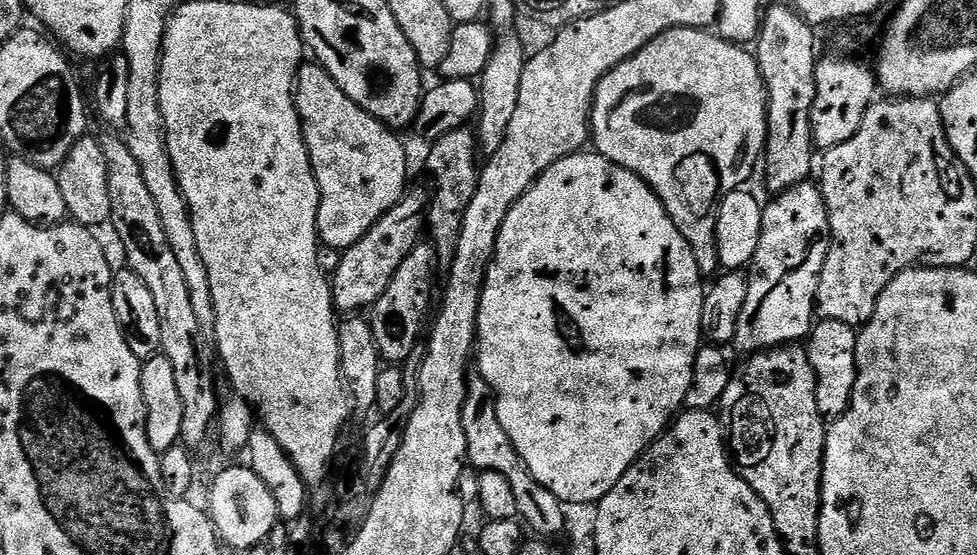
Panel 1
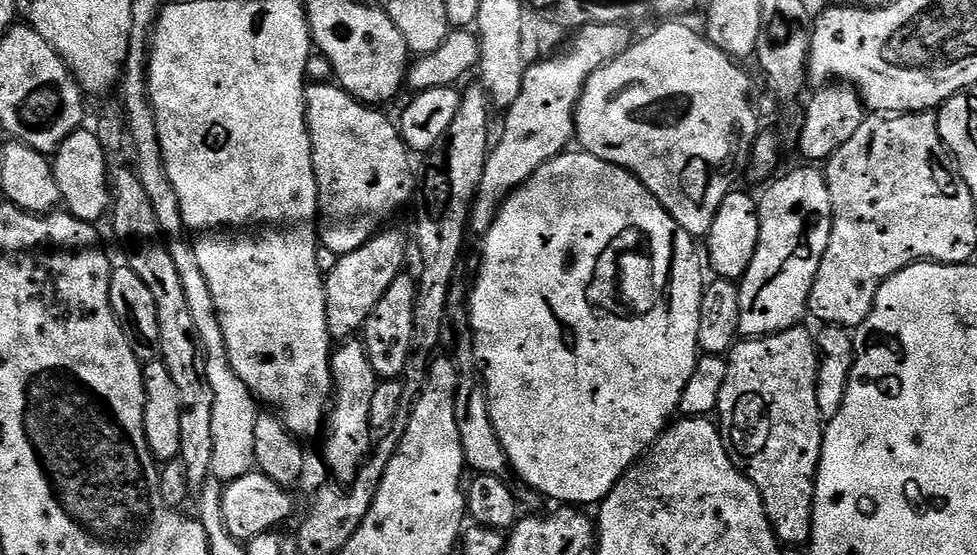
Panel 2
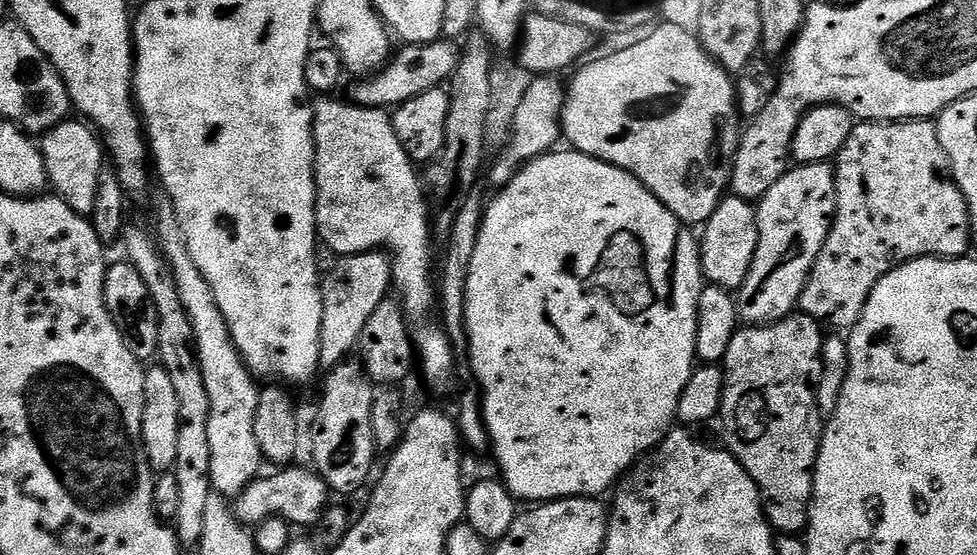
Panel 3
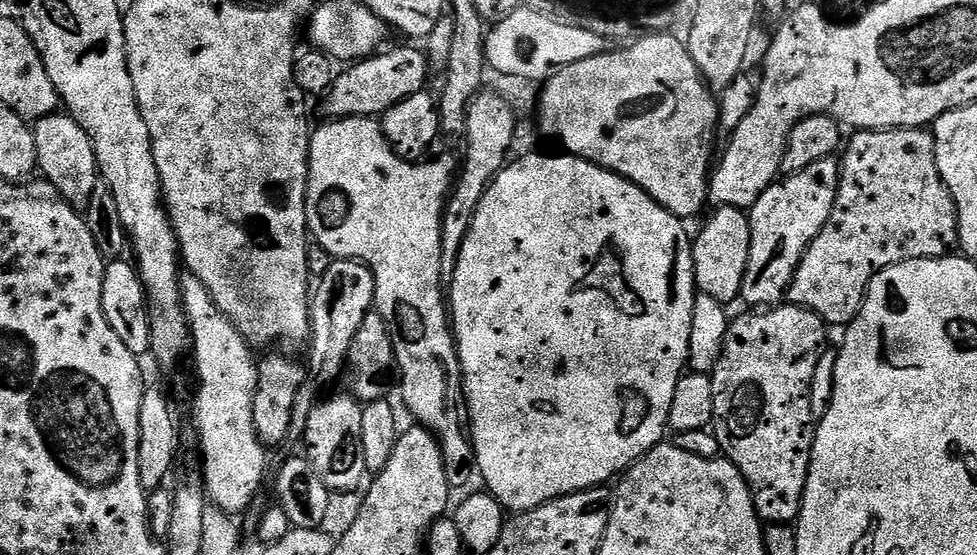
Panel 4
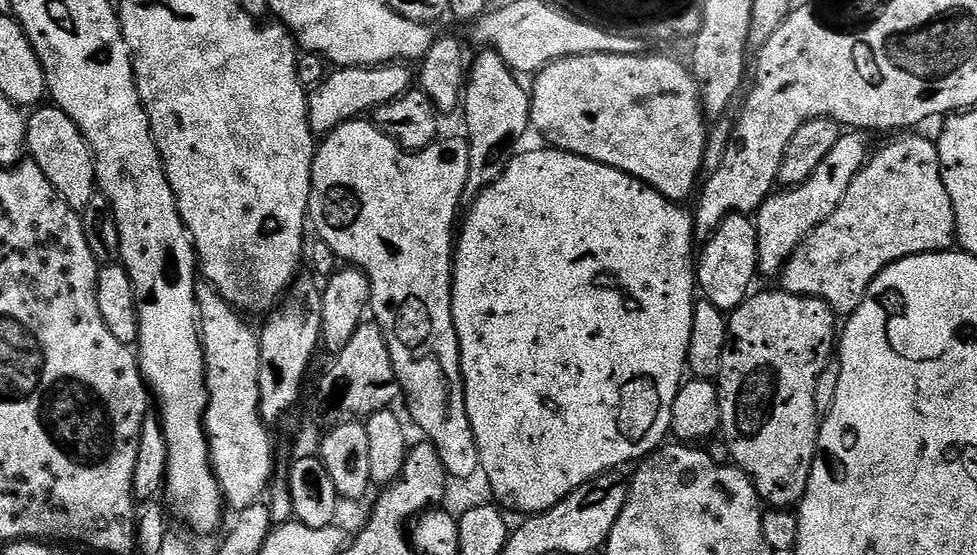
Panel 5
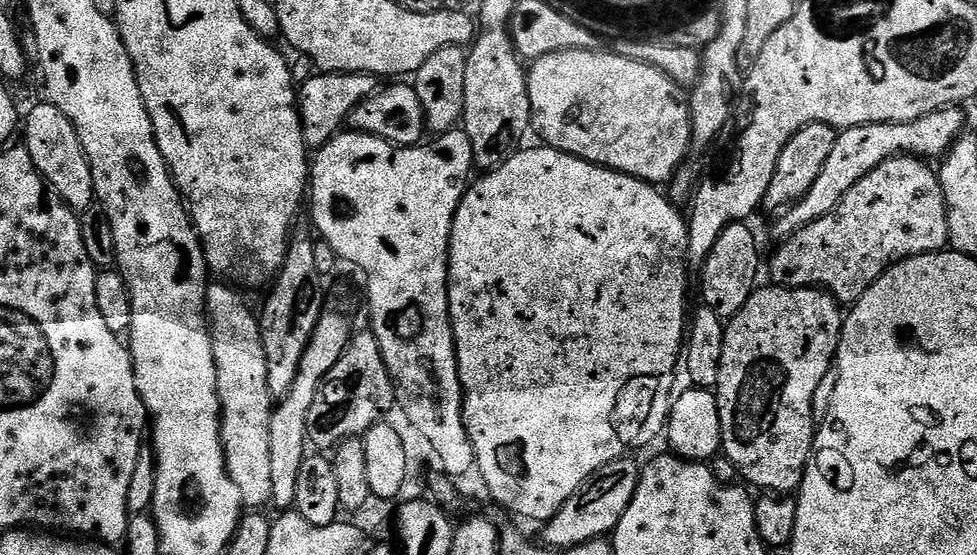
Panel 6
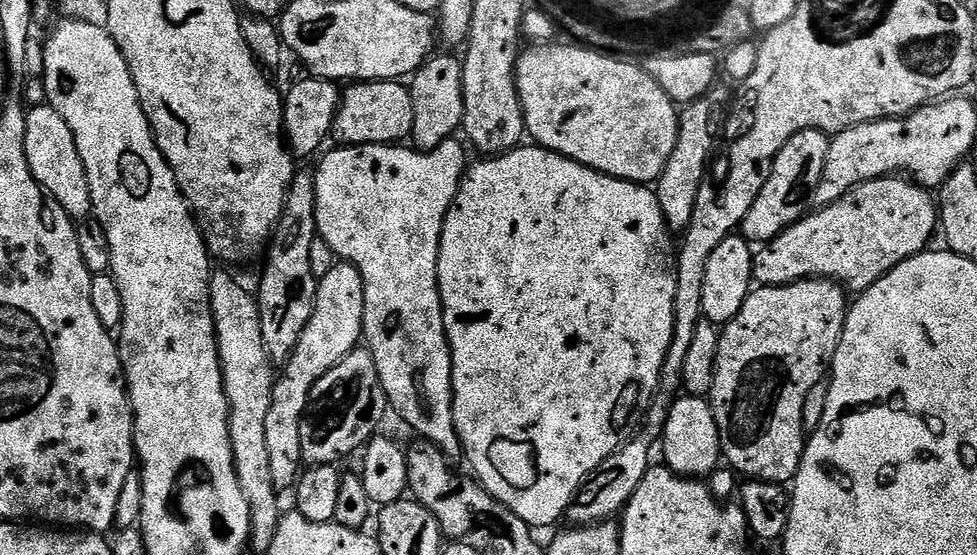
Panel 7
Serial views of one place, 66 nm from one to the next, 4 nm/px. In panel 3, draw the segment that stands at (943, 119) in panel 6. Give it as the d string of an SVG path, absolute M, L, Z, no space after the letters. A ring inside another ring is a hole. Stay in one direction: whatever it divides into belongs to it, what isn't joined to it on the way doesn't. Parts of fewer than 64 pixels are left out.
M828 162L801 164L789 167L774 186L758 202L758 250L754 250L754 262L746 282L738 289L738 316L745 325L767 326L777 320L784 320L797 311L800 295L810 278L810 270L822 254L828 232L832 229L832 217L836 215L836 174Z

